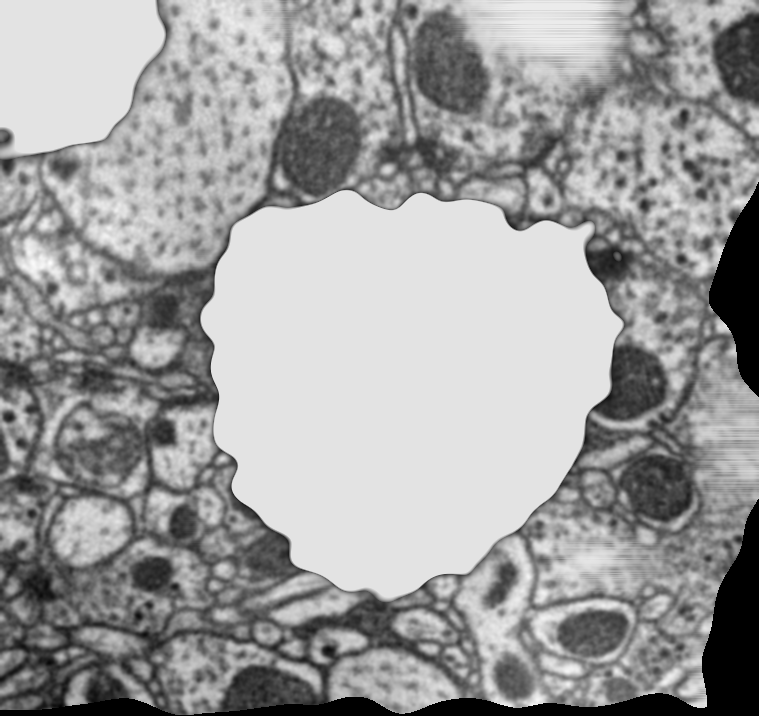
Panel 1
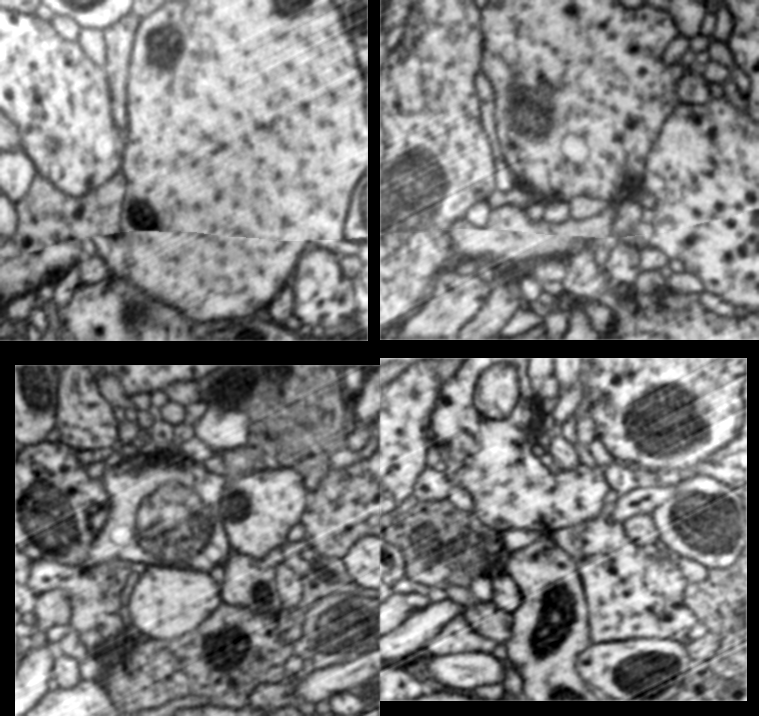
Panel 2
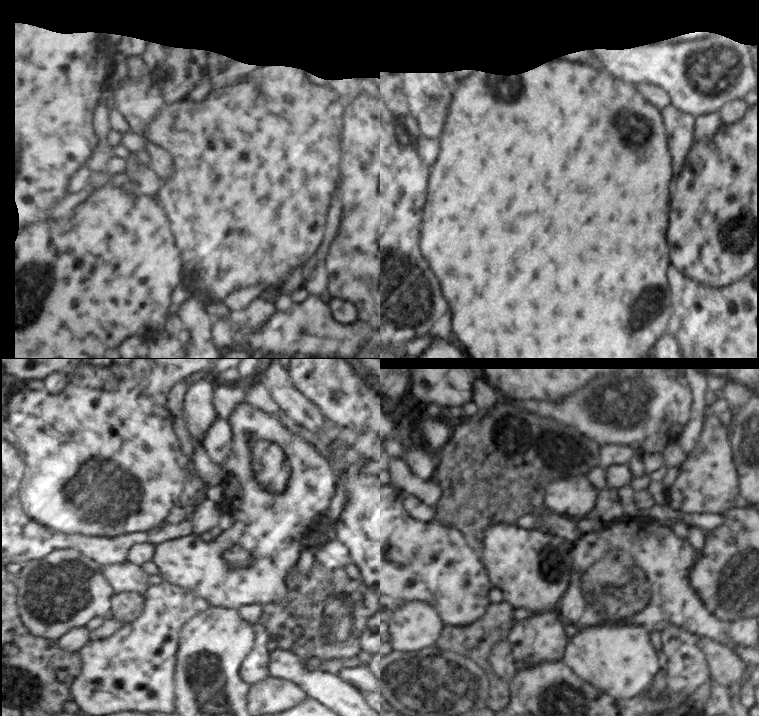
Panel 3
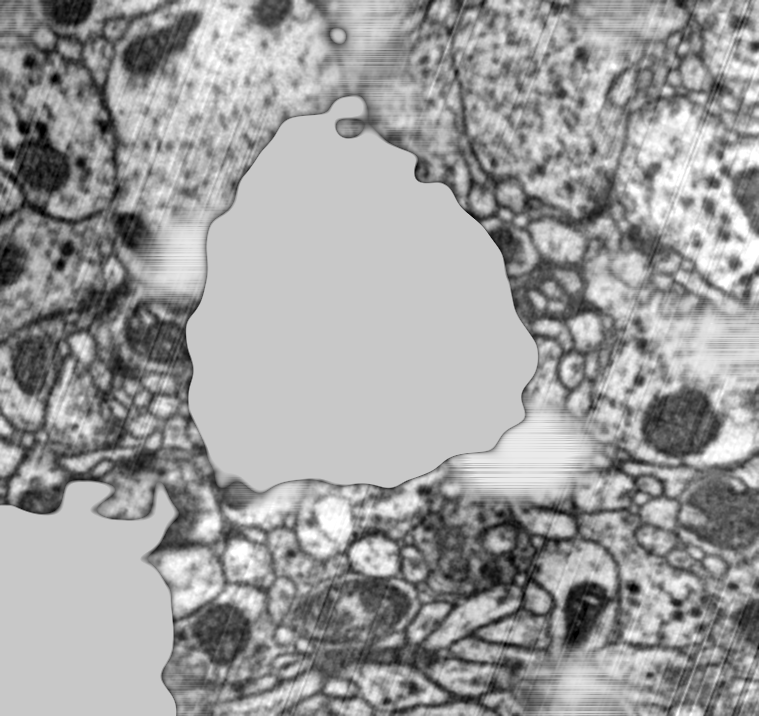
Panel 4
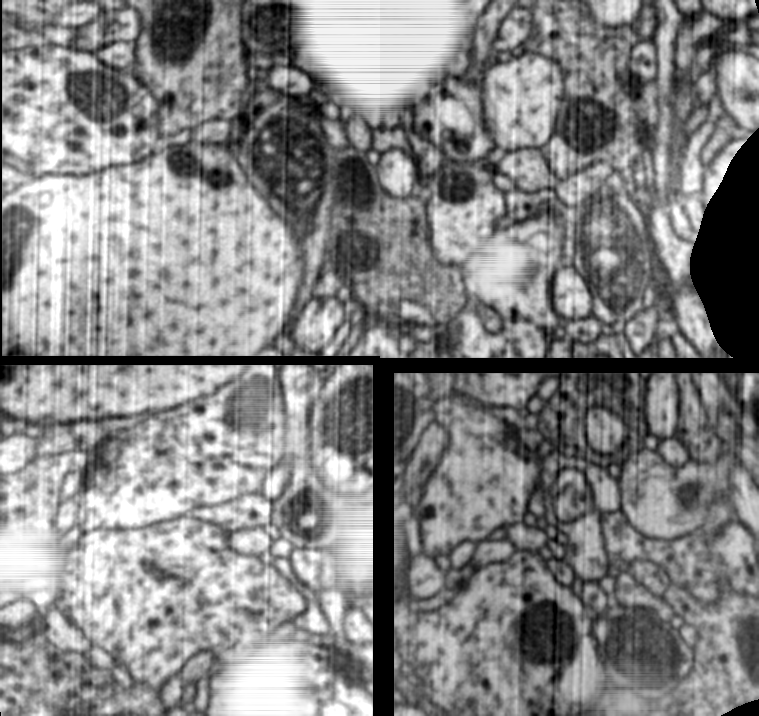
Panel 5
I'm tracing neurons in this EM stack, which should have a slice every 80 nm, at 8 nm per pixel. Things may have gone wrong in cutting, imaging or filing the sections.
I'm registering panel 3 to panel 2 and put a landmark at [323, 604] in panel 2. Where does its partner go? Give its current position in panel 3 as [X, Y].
[464, 666]

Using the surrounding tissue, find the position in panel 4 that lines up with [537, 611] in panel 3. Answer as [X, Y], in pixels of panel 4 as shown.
[251, 540]

